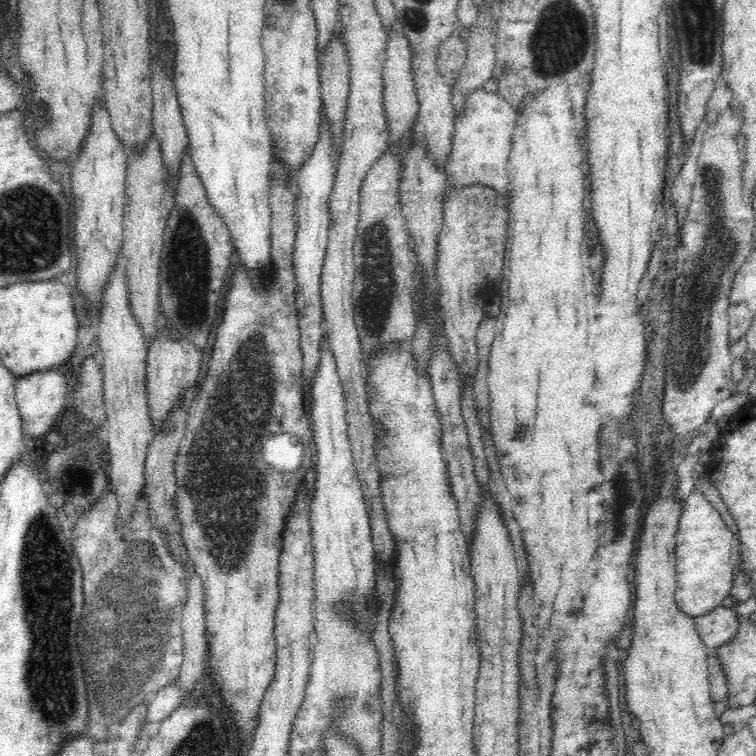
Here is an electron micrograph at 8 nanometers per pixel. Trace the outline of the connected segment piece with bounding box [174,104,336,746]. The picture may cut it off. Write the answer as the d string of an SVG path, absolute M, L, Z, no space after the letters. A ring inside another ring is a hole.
M322 104L322 124L320 124L320 138L312 150L312 156L304 160L302 168L294 172L296 179L296 195L291 191L291 186L287 184L287 168L275 158L272 152L272 162L270 164L270 213L272 213L270 228L270 257L273 263L273 280L275 286L270 293L264 293L261 288L254 287L252 279L248 277L248 270L242 269L242 263L239 264L234 274L230 274L230 290L226 294L226 304L224 304L223 321L218 326L216 341L213 345L212 358L209 361L207 374L204 382L199 386L200 392L196 392L192 402L188 405L187 423L184 436L180 439L178 452L175 458L174 468L176 477L176 496L177 509L182 525L182 538L184 539L187 552L190 555L193 566L197 575L203 582L203 609L205 616L205 637L207 638L207 672L212 678L214 684L214 700L225 702L224 708L228 712L228 718L233 718L232 724L236 728L236 736L240 738L242 744L253 744L252 738L256 734L256 724L258 724L258 712L260 704L264 698L264 692L268 690L270 682L274 680L274 670L276 670L276 641L274 640L274 622L276 618L276 606L278 606L280 587L278 587L278 562L282 553L282 532L286 526L286 520L292 514L292 504L298 492L298 486L305 481L307 488L308 506L314 498L314 488L316 488L316 463L313 463L313 446L314 439L311 439L311 428L309 427L308 413L312 413L312 382L320 364L320 344L325 338L325 329L323 328L323 310L321 300L321 275L324 265L324 254L326 254L326 244L328 244L328 226L330 226L330 207L328 206L329 196L335 179L335 164L333 159L333 146L331 143L331 134L329 131L329 122L325 116ZM288 433L297 437L303 444L303 461L302 464L292 472L282 472L274 468L265 467L261 455L262 442L270 438L272 434Z

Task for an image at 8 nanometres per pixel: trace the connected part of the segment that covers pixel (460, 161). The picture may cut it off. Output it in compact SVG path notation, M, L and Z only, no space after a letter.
M482 88L464 94L464 108L454 118L452 134L452 154L441 170L447 174L449 186L464 188L466 186L487 186L497 190L506 201L510 200L510 177L506 171L508 152L512 150L512 134L516 126L518 112L506 103L497 92L486 92Z

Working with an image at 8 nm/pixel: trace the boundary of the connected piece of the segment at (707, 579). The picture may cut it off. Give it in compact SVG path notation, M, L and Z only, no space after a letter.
M694 488L687 496L682 516L678 520L676 528L676 566L677 566L677 589L675 590L675 601L678 608L688 614L688 616L702 616L712 612L714 608L722 605L724 598L728 598L732 592L732 582L734 582L734 568L730 563L730 550L734 534L726 526L720 513L706 500L701 489Z

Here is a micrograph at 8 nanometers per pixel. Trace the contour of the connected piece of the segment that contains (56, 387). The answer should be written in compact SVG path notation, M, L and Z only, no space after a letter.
M38 370L28 376L15 378L15 399L22 417L23 431L32 444L42 443L45 436L57 427L61 416L67 410L66 378L63 373L56 370Z

